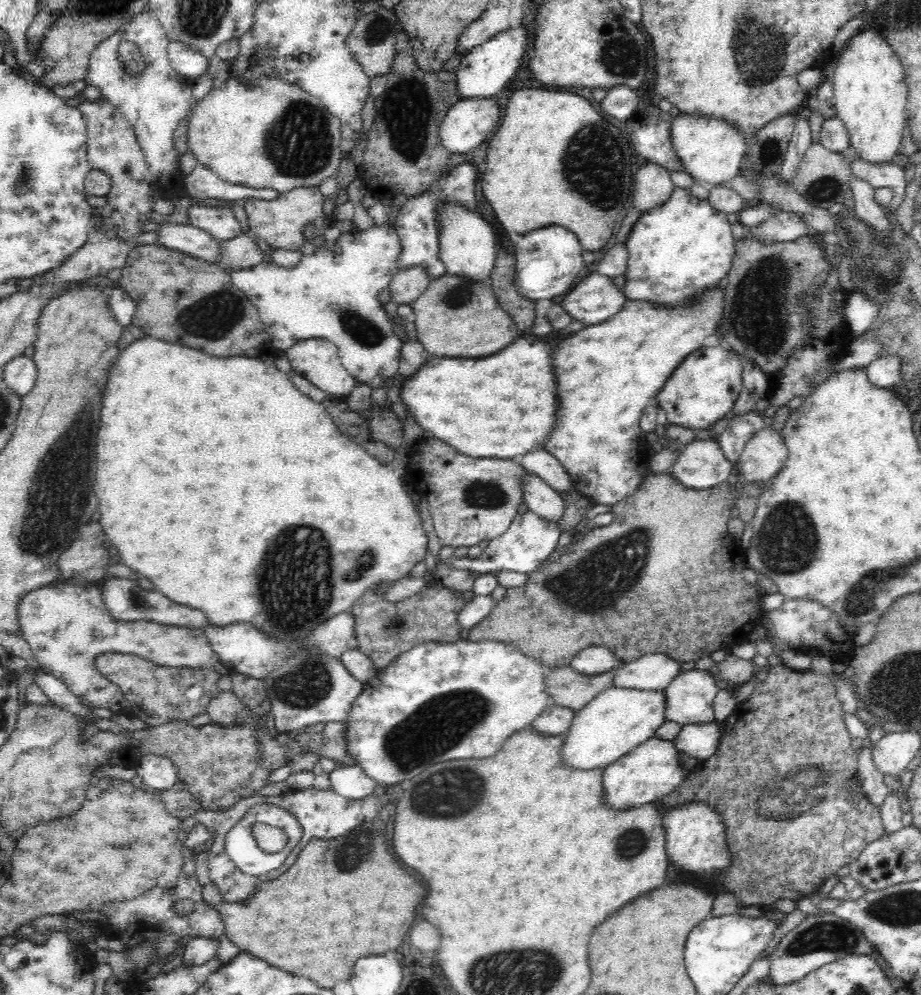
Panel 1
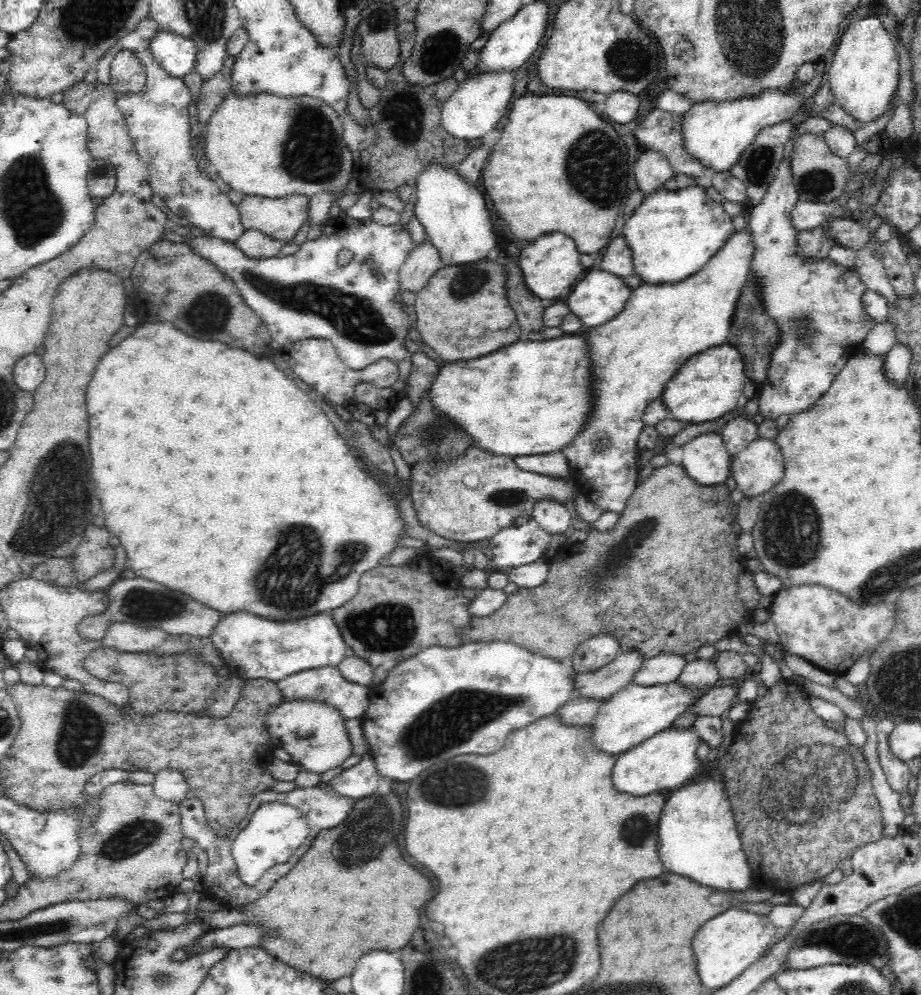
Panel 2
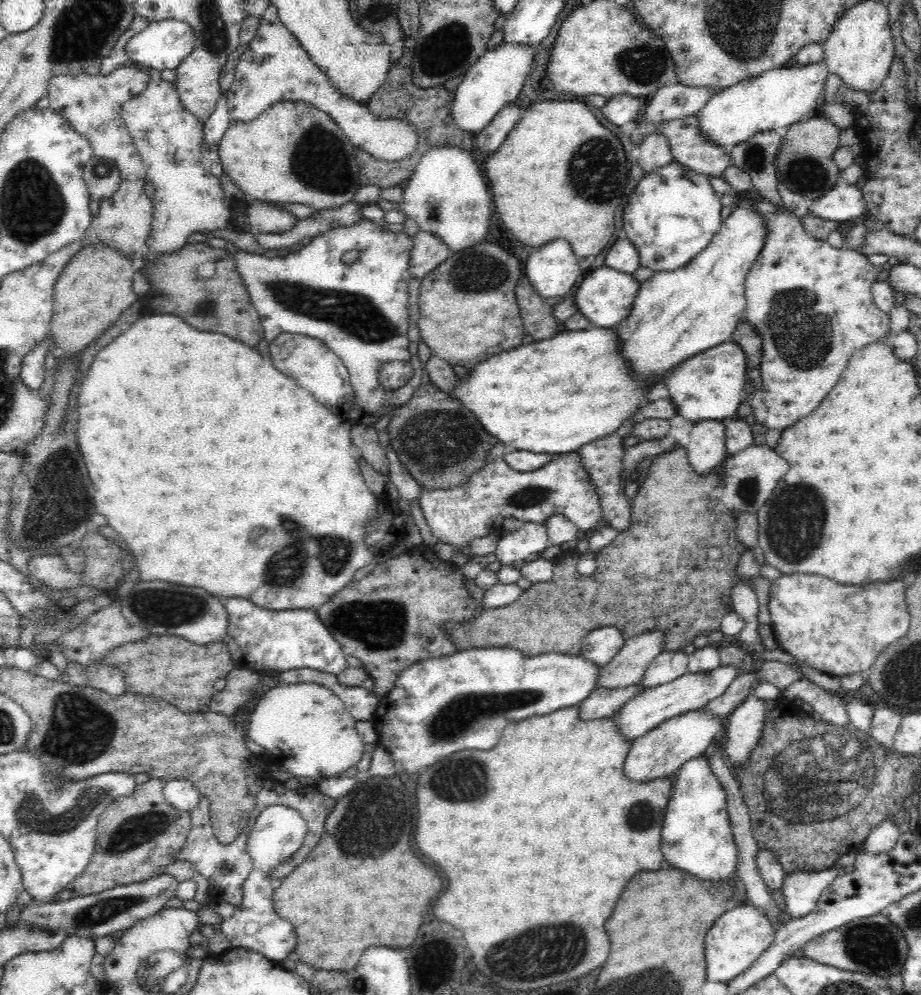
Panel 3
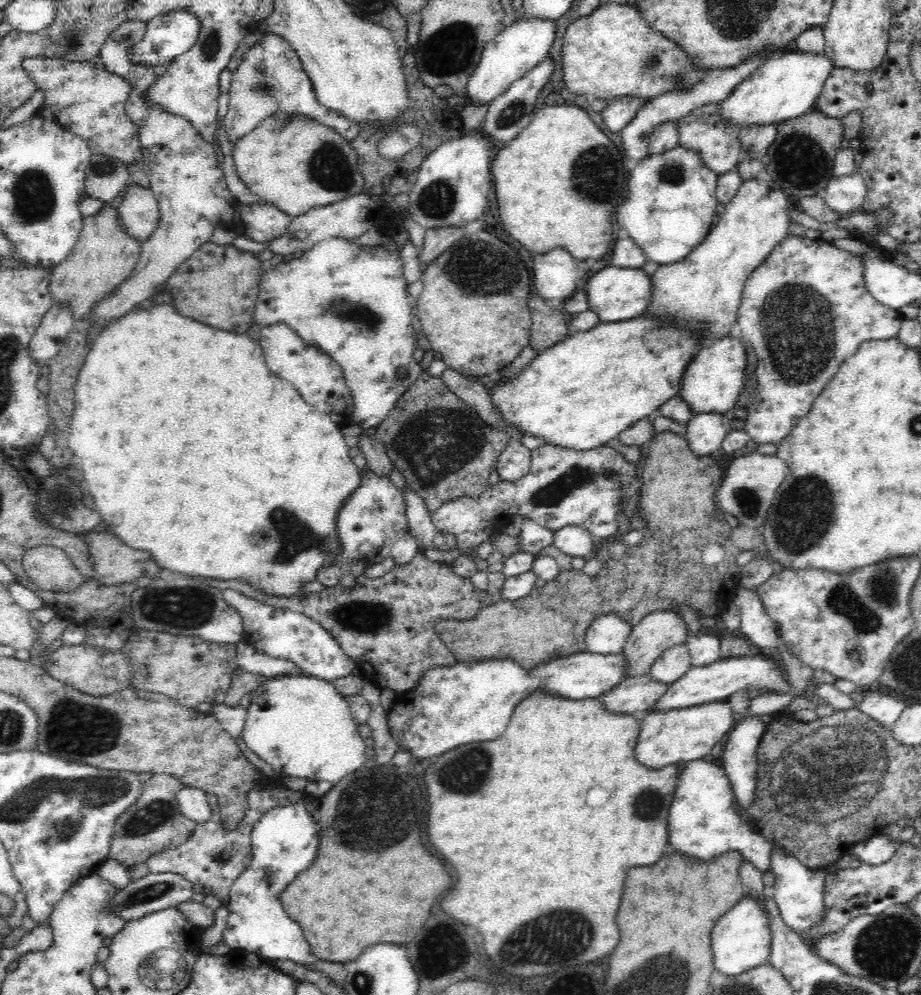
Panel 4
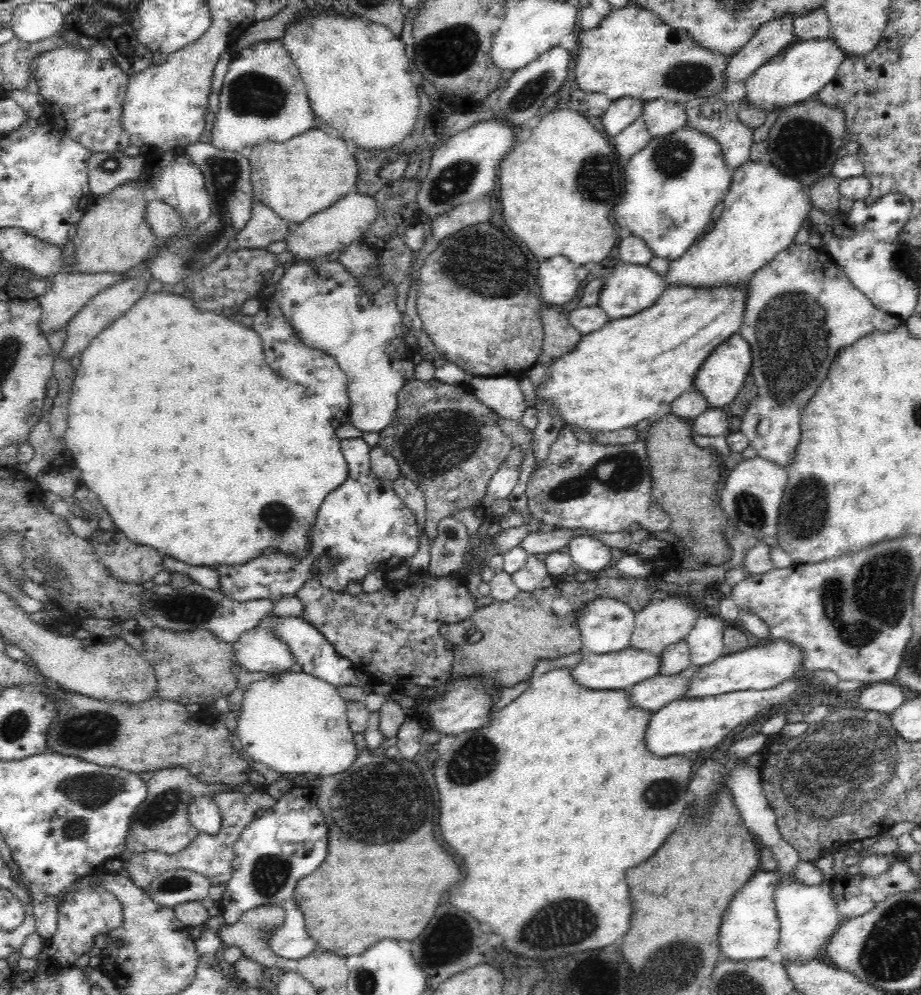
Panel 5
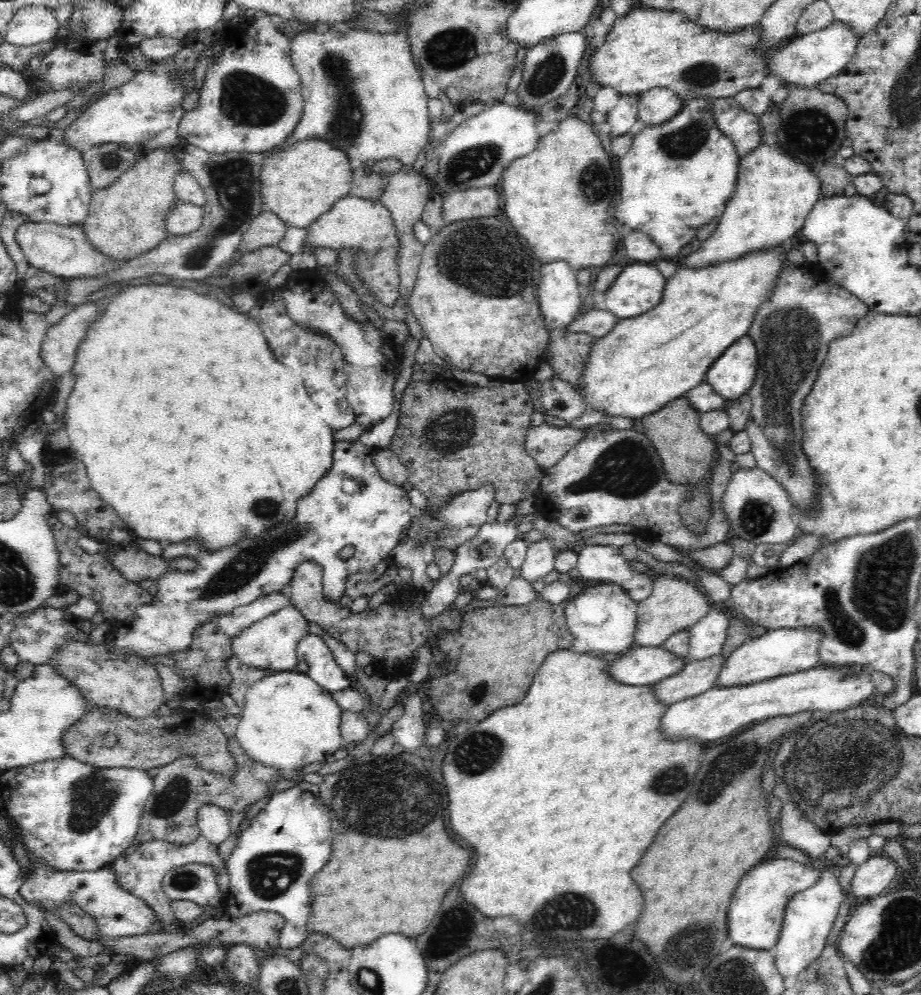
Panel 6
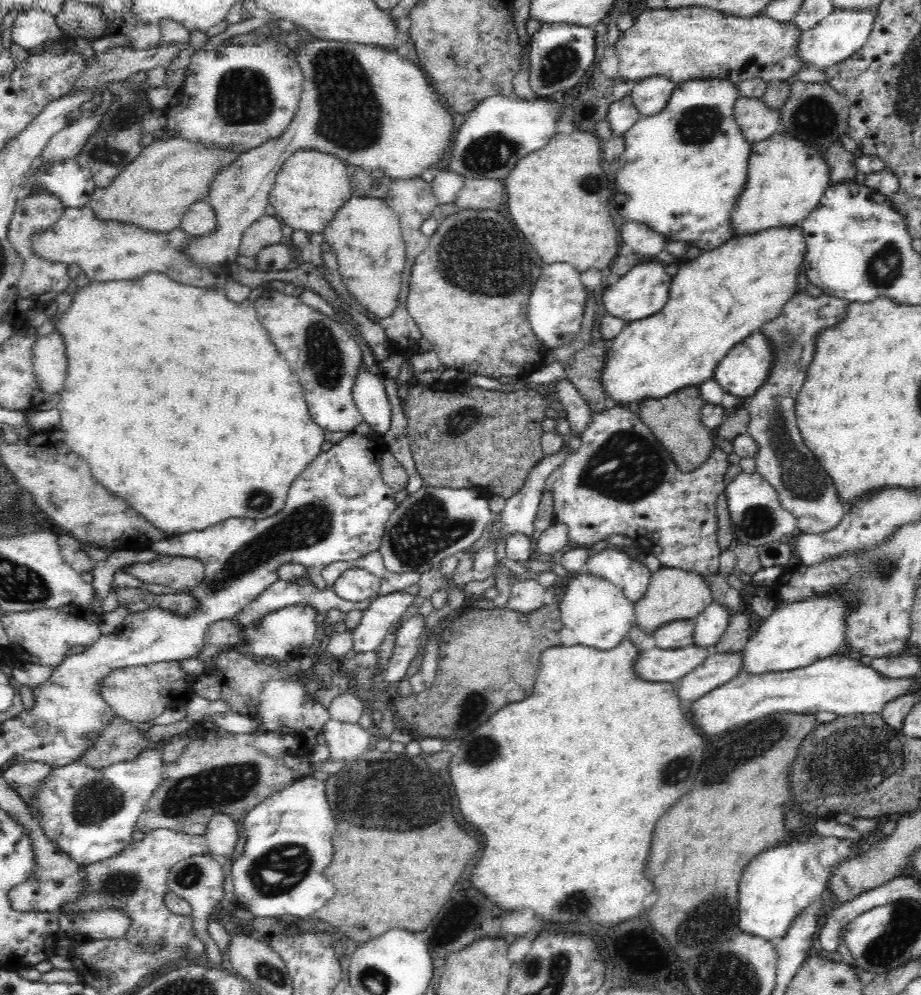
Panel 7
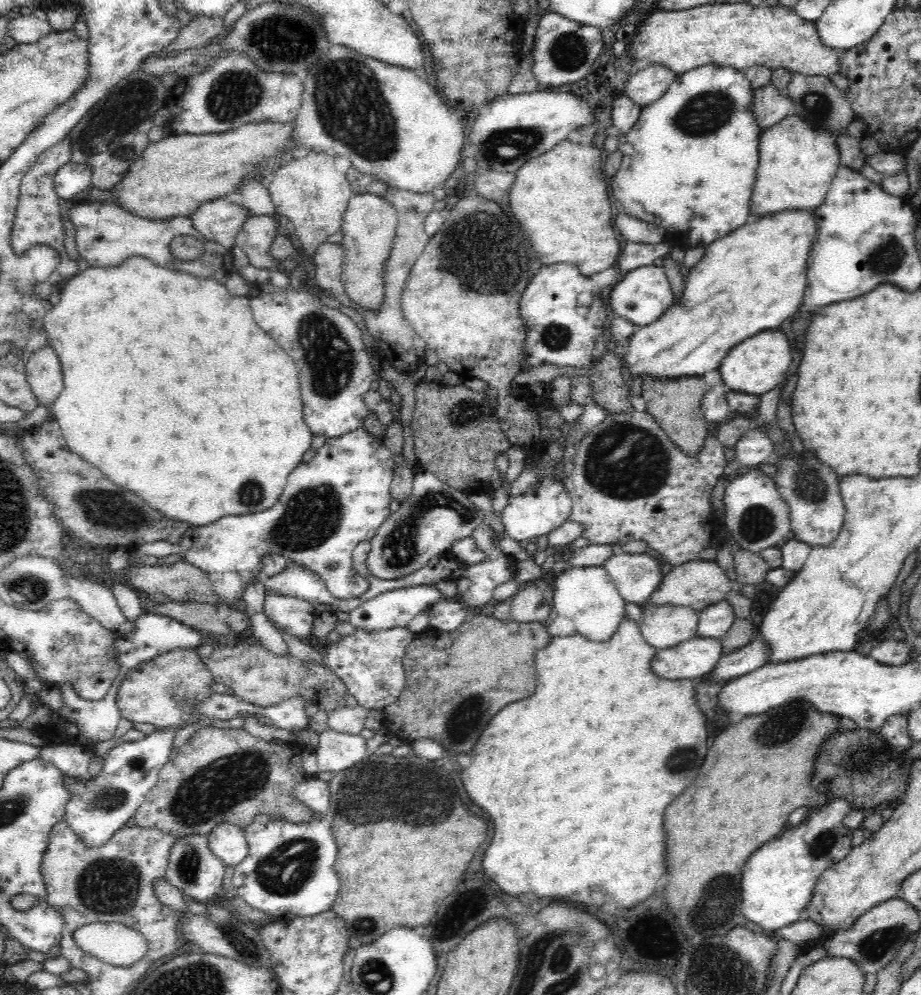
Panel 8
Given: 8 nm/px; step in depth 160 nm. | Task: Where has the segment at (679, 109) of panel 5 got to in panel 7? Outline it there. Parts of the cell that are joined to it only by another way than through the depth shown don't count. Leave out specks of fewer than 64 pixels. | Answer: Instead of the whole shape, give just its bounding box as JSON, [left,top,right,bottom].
[630,74,675,116]

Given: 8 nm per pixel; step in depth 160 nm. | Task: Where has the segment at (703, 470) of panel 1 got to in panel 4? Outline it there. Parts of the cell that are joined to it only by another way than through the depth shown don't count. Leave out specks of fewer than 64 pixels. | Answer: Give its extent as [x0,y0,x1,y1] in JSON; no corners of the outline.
[686,413,730,456]

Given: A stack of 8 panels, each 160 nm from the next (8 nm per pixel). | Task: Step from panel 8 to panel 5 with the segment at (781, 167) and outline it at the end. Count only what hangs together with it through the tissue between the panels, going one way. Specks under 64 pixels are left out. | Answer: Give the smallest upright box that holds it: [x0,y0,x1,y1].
[666,159,812,289]

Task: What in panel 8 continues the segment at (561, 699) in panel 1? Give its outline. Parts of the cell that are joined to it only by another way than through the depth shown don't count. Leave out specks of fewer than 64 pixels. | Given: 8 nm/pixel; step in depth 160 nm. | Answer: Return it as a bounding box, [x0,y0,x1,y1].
[647,560,731,611]

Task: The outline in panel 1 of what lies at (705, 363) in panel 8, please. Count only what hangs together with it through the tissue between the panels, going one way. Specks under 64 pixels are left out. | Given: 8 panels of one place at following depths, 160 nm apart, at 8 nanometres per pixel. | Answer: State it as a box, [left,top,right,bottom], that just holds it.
[402,336,554,459]

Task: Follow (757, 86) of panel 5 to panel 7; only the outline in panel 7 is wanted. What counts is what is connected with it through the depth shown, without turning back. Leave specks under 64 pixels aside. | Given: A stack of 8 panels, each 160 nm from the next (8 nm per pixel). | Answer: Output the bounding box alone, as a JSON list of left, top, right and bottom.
[797,5,878,69]

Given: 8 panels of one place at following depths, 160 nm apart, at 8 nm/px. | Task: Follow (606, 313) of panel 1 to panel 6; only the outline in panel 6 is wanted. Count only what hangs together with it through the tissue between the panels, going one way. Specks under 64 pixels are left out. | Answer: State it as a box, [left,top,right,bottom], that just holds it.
[604,264,666,319]

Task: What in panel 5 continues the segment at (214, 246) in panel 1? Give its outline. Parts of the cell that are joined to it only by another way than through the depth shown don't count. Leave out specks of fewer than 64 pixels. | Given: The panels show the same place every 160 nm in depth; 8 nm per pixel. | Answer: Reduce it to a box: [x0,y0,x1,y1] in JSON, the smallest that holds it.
[274,257,415,432]

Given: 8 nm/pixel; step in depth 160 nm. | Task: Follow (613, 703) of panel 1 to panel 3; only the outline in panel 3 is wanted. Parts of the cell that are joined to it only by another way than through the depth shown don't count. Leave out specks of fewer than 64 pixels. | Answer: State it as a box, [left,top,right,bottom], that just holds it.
[614,664,739,742]

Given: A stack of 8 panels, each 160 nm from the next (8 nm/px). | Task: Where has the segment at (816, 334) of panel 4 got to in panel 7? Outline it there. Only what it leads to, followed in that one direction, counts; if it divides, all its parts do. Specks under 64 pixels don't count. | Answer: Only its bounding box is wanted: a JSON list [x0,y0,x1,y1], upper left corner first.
[747,292,849,535]

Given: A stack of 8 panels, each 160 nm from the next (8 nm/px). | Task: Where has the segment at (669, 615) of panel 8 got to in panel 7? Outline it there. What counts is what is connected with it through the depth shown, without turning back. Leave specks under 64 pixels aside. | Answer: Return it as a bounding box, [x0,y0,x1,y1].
[650,618,695,650]

